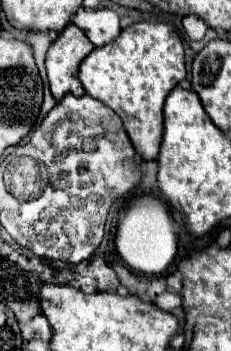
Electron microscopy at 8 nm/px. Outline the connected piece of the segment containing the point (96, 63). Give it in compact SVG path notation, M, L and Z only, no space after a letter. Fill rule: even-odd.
M136 22L122 30L116 42L92 50L80 64L80 82L84 90L108 104L124 124L134 150L144 160L156 160L162 142L164 122L162 106L172 88L186 78L184 44L172 24Z

